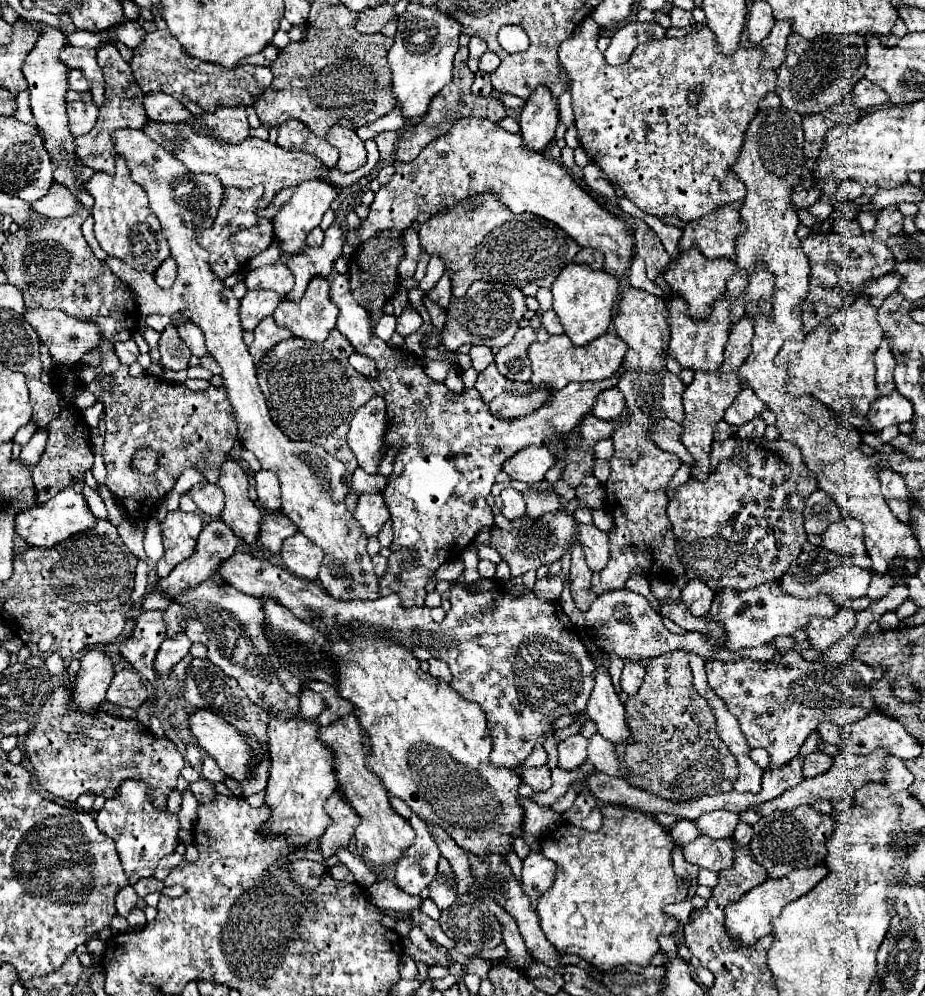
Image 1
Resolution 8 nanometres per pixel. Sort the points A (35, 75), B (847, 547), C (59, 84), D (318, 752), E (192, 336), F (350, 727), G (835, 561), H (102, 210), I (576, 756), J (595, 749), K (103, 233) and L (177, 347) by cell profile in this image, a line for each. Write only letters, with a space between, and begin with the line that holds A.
A C
B
D
E
F
G
H K
I
J
L

